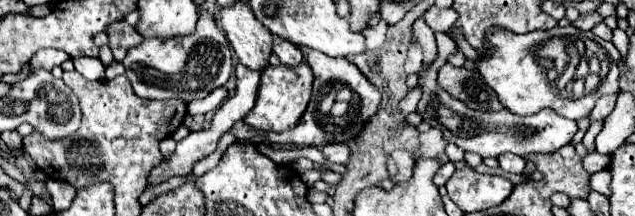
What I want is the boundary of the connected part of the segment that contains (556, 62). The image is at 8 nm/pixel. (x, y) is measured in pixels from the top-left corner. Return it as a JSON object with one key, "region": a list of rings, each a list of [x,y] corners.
{"region":[[[555,27],[549,31],[533,31],[533,33],[525,33],[525,35],[517,35],[511,31],[503,31],[497,29],[489,35],[489,45],[493,47],[493,53],[483,57],[475,69],[479,69],[481,77],[485,79],[485,83],[497,93],[501,105],[505,109],[509,109],[515,115],[533,115],[537,111],[541,111],[543,107],[555,109],[559,115],[579,121],[583,117],[587,117],[591,113],[591,109],[595,107],[597,99],[601,99],[603,95],[611,95],[619,91],[619,51],[611,41],[604,41],[599,37],[592,35],[590,31],[581,32],[581,38],[593,38],[609,55],[611,55],[611,67],[607,77],[601,81],[601,85],[589,93],[589,95],[573,95],[571,89],[571,81],[567,81],[567,67],[569,67],[569,31],[563,37],[563,29]]]}

